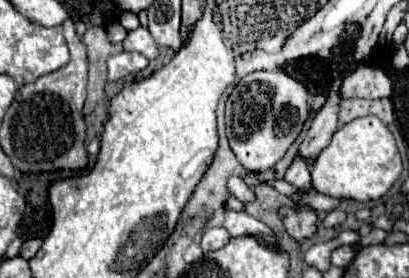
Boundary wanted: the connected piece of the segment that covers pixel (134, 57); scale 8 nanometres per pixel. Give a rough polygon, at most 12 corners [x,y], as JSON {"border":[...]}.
{"border":[[138,52],[108,58],[108,80],[138,74],[148,58]]}

